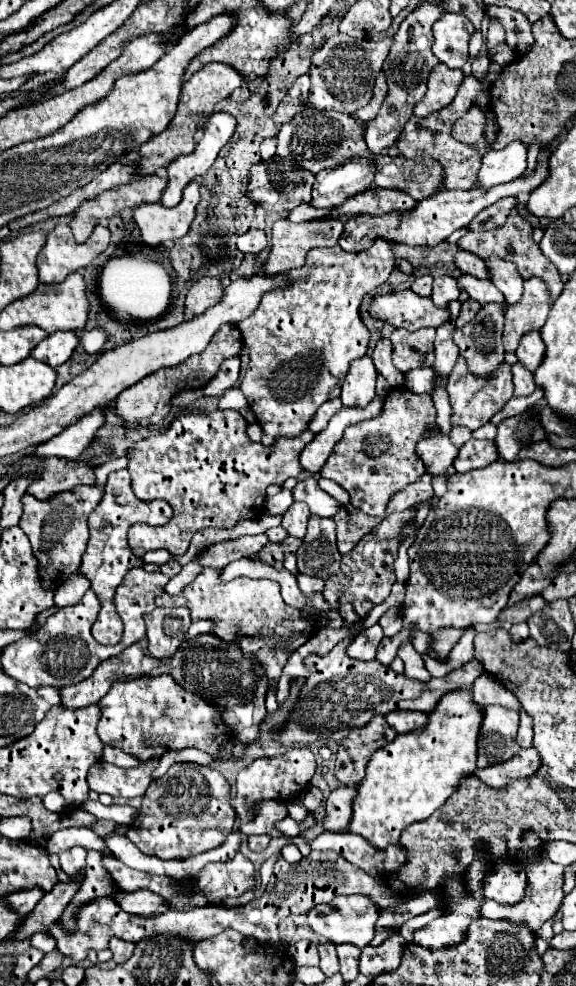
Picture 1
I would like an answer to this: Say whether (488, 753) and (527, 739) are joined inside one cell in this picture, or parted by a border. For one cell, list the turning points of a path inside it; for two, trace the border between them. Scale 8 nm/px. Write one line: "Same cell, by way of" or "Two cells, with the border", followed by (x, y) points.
Two cells, with the border (519, 712), (520, 723), (517, 733), (517, 743), (522, 748)

